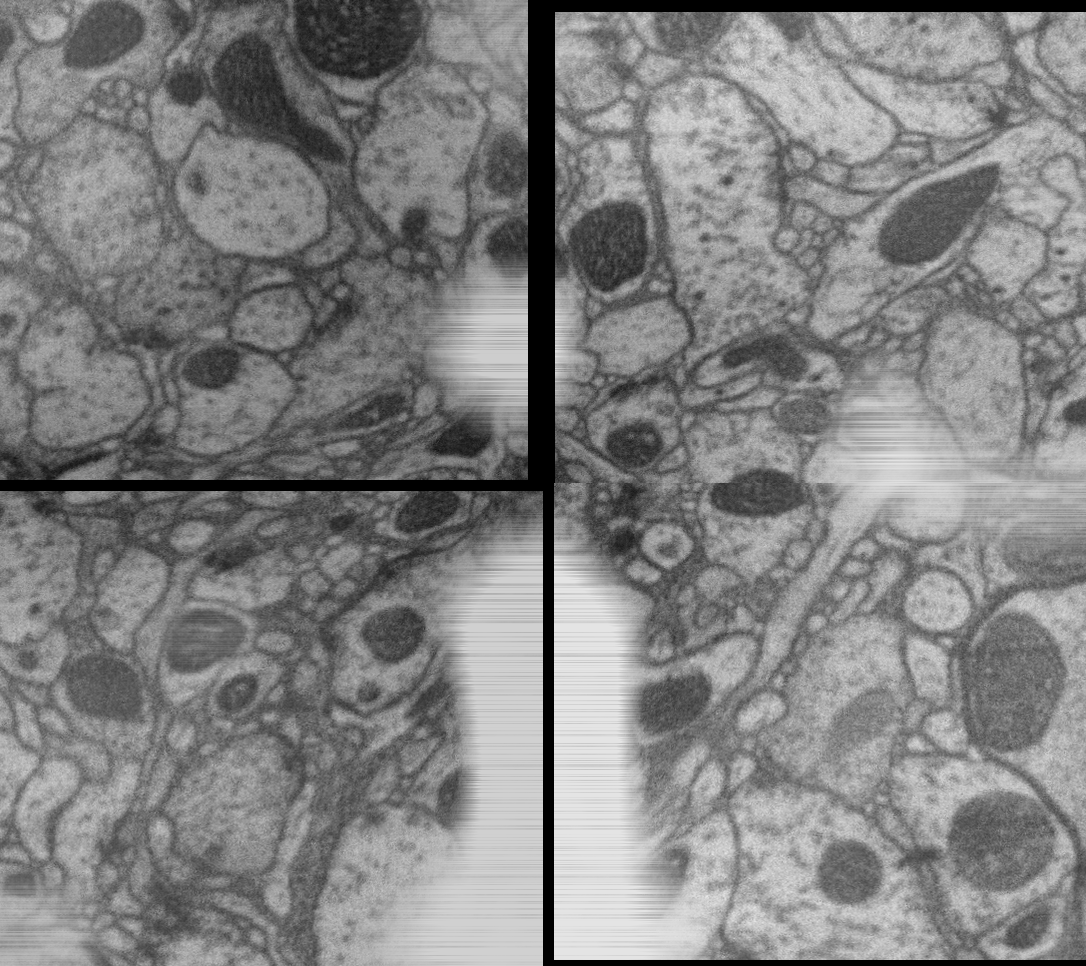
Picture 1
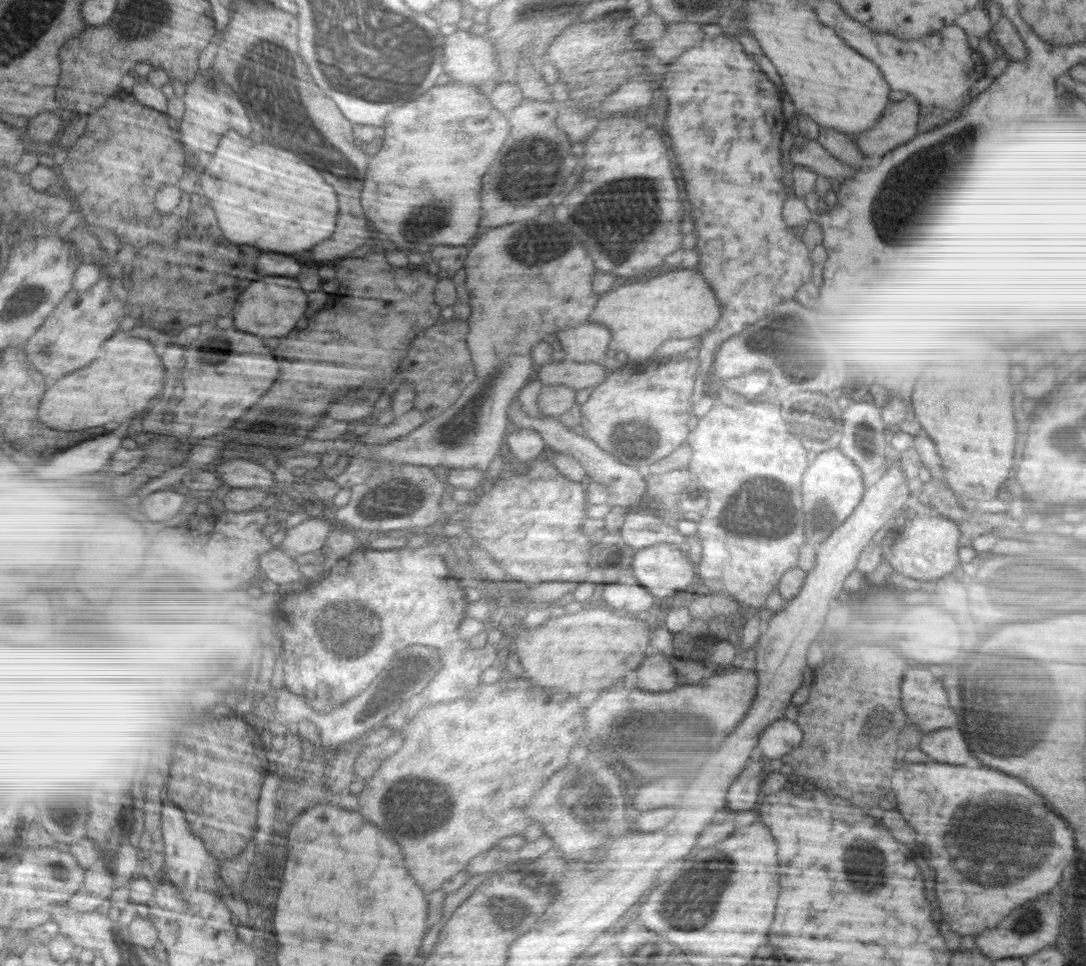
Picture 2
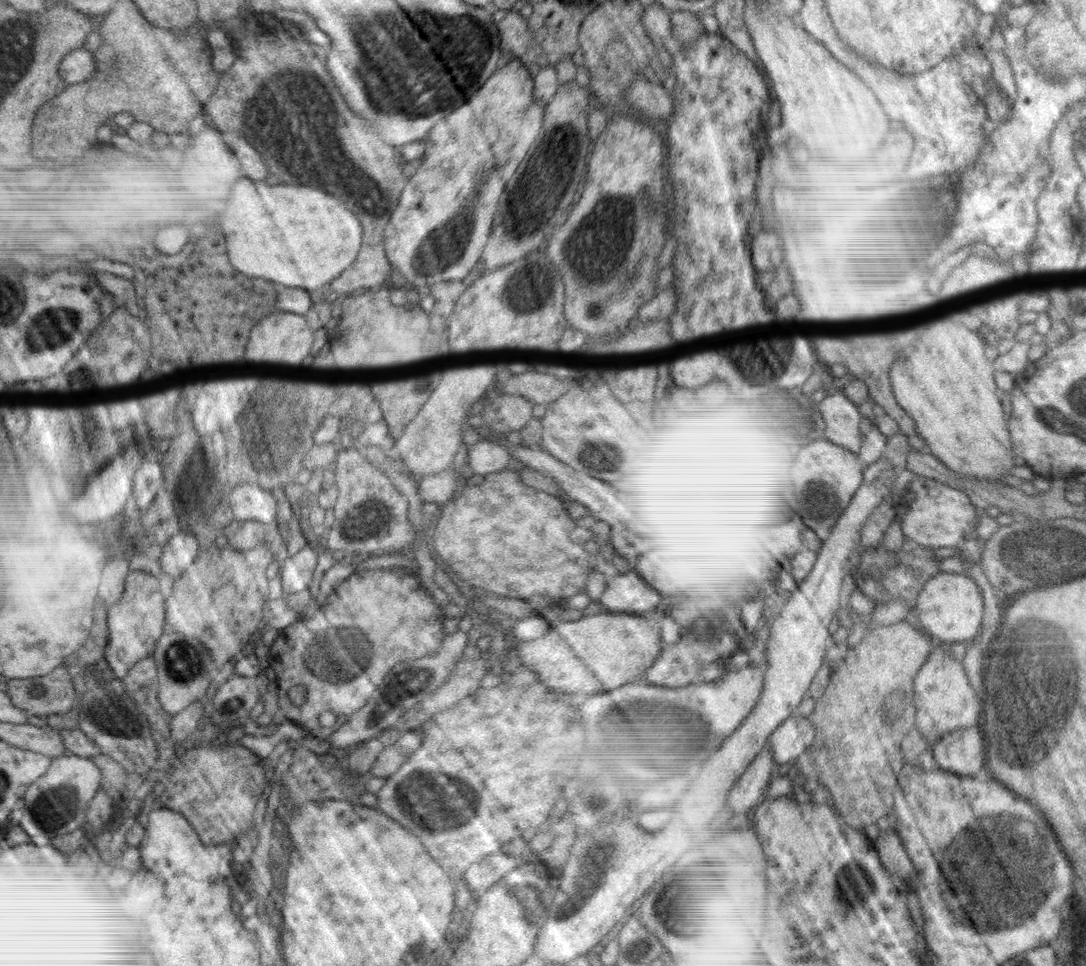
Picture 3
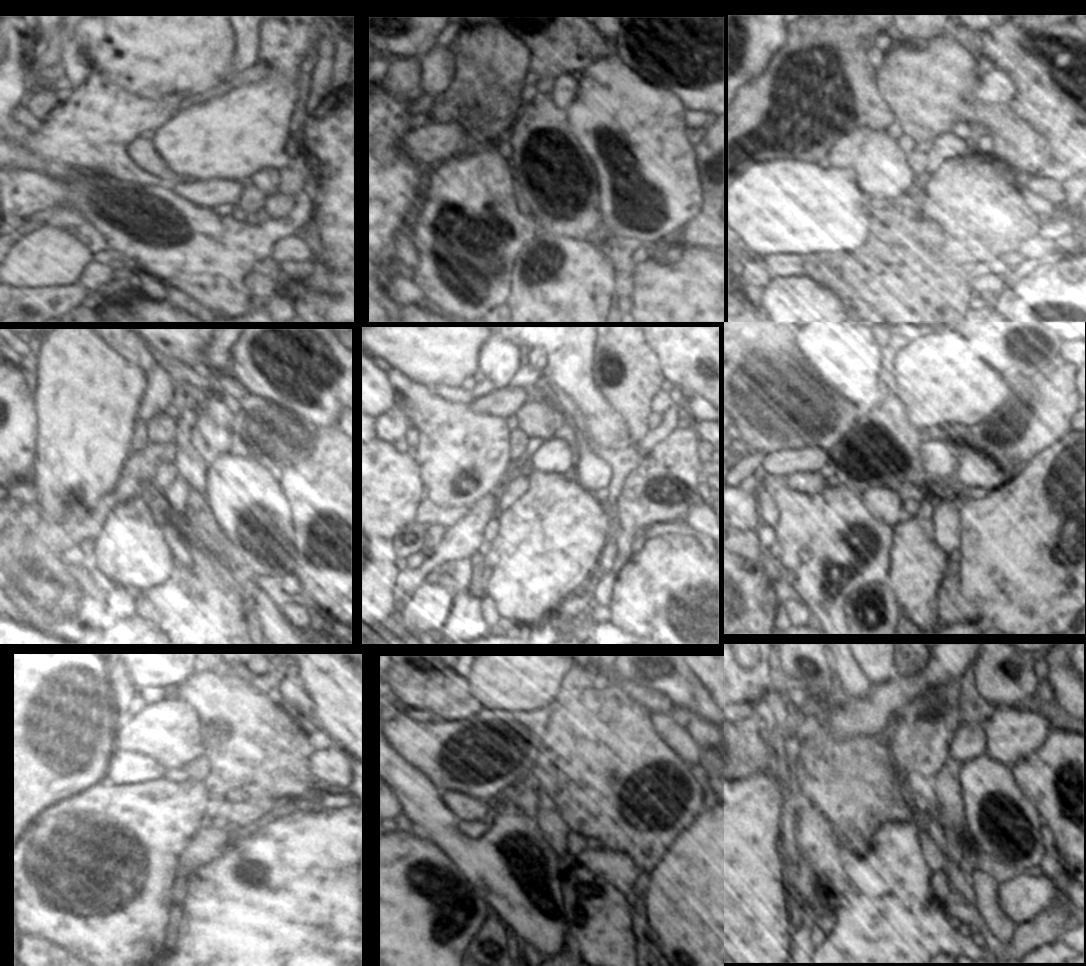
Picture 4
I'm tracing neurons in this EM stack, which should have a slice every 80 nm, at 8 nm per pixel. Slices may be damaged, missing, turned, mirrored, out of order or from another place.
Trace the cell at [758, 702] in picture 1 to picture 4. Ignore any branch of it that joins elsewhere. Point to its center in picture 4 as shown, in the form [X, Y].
[330, 764]

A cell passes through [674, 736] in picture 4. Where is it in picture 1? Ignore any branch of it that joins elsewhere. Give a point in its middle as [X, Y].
[412, 755]

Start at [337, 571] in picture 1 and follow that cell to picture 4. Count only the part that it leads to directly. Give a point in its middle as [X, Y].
[741, 509]

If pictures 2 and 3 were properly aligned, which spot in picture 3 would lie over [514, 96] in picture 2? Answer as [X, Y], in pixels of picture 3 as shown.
[550, 81]

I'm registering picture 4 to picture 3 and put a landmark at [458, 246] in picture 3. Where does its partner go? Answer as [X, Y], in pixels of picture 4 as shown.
[625, 208]

